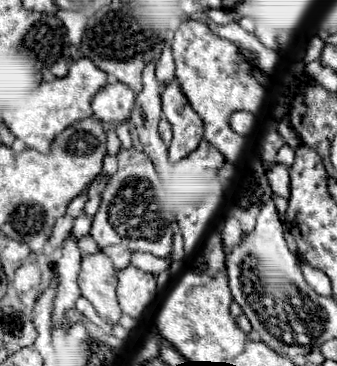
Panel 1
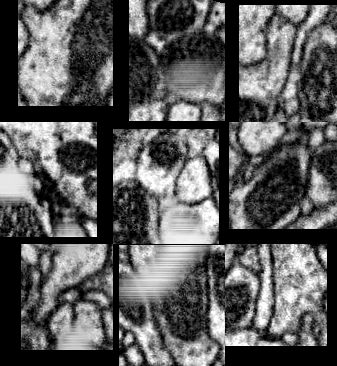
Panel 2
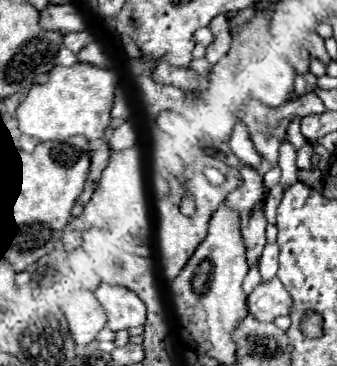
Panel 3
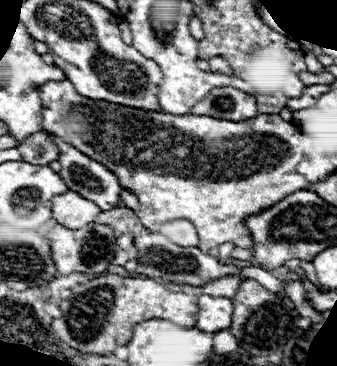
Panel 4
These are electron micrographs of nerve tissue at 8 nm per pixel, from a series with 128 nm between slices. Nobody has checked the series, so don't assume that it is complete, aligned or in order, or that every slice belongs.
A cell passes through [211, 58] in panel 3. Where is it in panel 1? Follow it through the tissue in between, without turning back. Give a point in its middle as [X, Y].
[266, 33]

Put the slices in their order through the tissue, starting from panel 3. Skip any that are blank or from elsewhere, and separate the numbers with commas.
3, 1, 2, 4

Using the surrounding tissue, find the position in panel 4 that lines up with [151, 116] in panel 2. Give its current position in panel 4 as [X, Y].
[203, 339]

